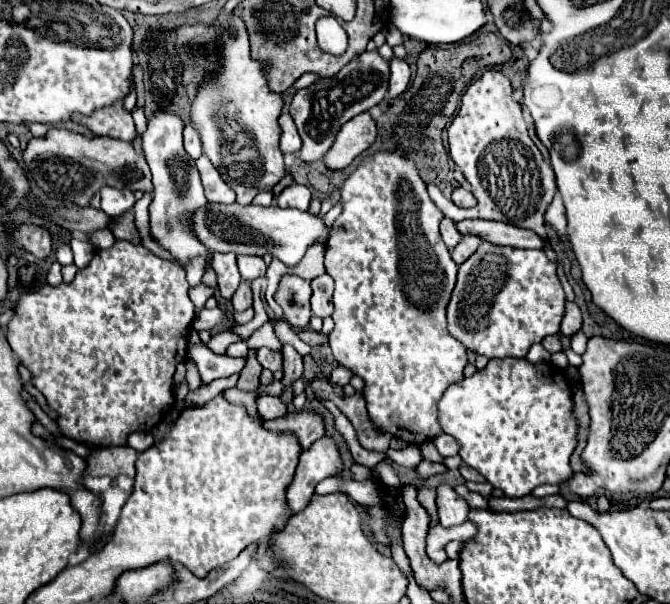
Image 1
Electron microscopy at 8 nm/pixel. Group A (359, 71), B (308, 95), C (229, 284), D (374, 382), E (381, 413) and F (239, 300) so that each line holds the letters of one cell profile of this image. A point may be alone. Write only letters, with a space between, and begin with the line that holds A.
A B
C
D E
F

